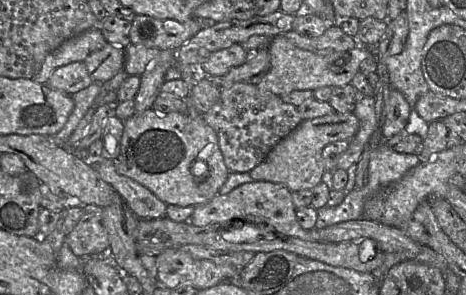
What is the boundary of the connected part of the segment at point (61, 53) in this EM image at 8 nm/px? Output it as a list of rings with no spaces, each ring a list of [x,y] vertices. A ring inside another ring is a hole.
[[[90,28],[66,41],[51,52],[44,60],[40,70],[32,78],[38,83],[47,83],[53,71],[73,62],[83,62],[86,57],[102,49],[107,44],[98,28]]]

